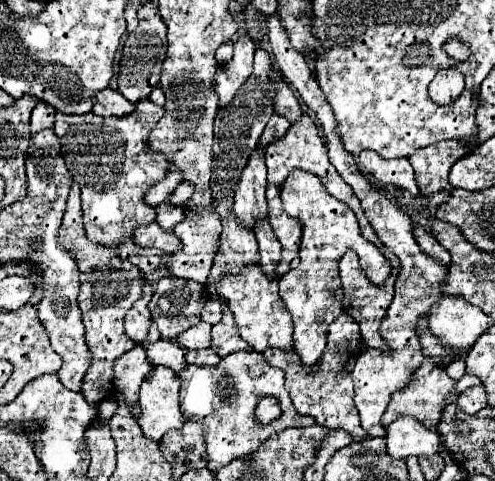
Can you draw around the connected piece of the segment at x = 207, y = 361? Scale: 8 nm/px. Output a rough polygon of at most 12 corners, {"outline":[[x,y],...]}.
{"outline":[[211,347],[187,351],[187,363],[217,365],[221,357]]}

